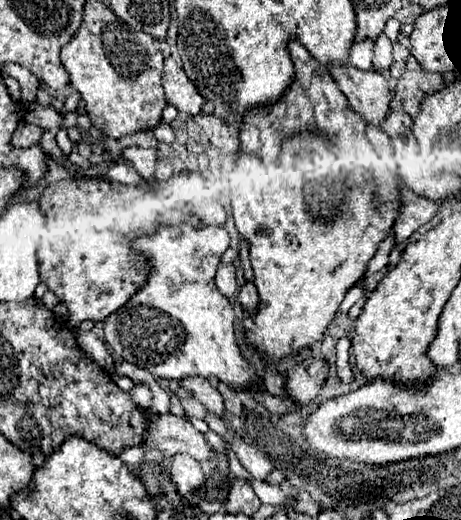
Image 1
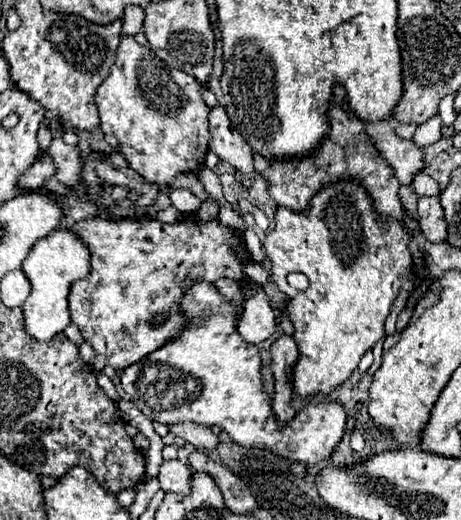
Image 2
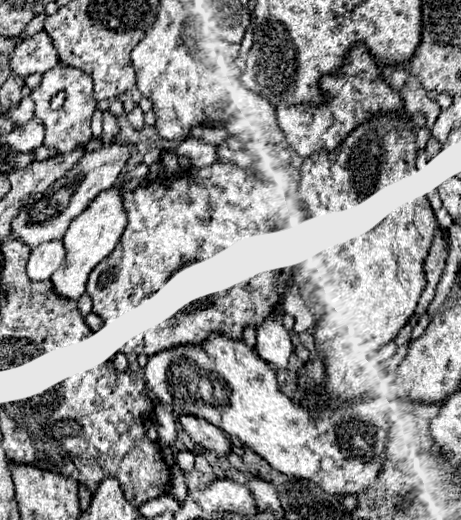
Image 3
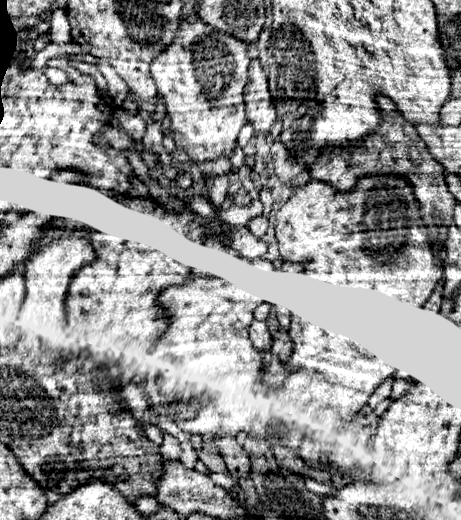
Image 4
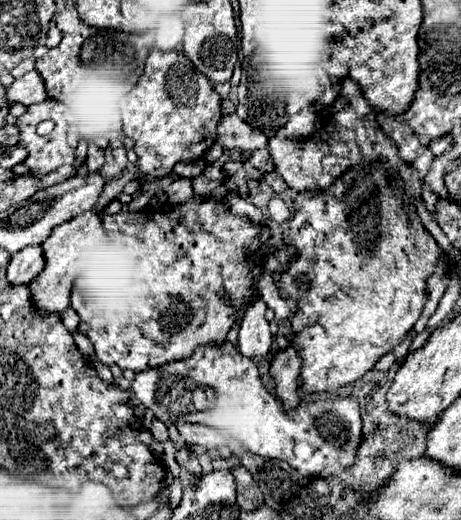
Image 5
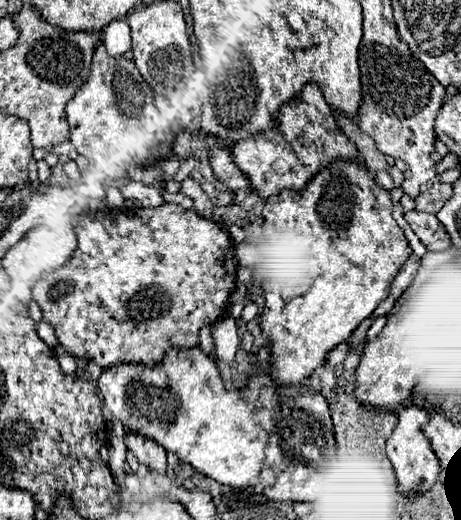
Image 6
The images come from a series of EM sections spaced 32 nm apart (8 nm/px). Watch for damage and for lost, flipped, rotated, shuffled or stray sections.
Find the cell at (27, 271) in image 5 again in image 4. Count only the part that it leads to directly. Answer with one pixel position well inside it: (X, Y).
(8, 298)

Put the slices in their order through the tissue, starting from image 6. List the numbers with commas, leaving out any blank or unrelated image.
6, 3, 5, 2, 1, 4

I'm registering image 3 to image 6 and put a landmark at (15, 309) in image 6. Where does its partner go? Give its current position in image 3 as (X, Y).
(68, 305)

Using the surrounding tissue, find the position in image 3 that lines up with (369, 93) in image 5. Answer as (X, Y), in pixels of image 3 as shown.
(377, 54)

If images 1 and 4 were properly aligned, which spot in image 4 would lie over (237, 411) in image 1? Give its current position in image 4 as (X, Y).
(260, 470)

